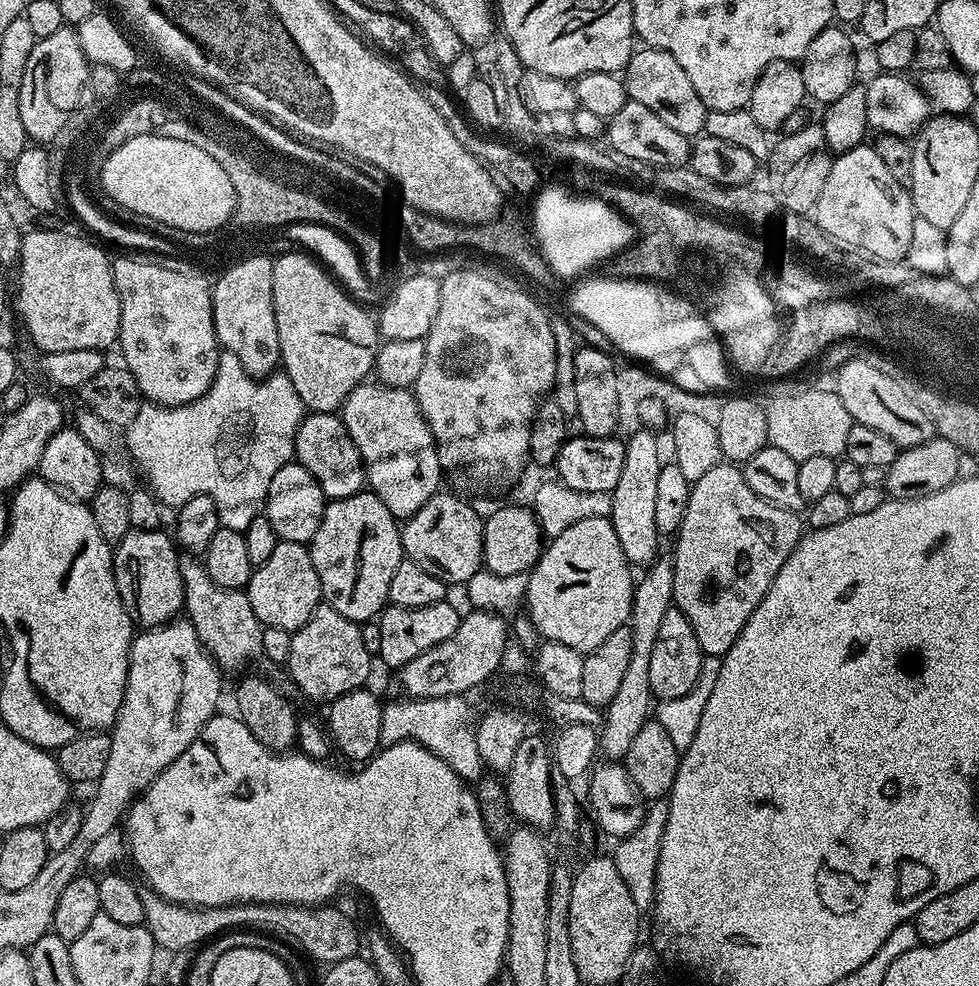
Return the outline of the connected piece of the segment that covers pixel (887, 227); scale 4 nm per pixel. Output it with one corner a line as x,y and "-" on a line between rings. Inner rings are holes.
872,146
841,152
833,159
826,186
822,186
814,209
816,224
830,238
850,246
862,246
862,250
870,250
878,258
901,261
910,250
910,233
914,231
916,218
911,191
892,177

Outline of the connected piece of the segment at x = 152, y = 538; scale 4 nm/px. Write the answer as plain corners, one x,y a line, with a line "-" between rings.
131,530
115,545
112,569
118,586
118,594
141,629
159,628
175,620
184,607
184,583
180,573
180,557
173,537
164,530
138,532

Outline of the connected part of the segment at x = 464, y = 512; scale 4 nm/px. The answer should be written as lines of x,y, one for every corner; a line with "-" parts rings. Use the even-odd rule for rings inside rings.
441,490
433,494
426,506
403,521
400,541
407,559
414,561
422,570
434,574
445,584
466,584
484,563
482,538
484,537
484,516
476,513
472,504
459,500
452,492

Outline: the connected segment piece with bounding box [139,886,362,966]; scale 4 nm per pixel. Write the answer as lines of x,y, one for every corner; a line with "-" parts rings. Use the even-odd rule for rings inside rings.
144,886
140,888
139,898
142,900
144,926
151,932
159,949
174,953
182,949
197,947
208,939
219,935
221,932
237,928
266,928
270,932
278,932
296,940
301,948
324,966
331,966
338,961
344,961
359,953
358,944
362,938
358,936
355,922
344,912
330,904
327,905
296,905
296,904
228,904
226,907
190,908
184,904
170,903
162,898
151,888

